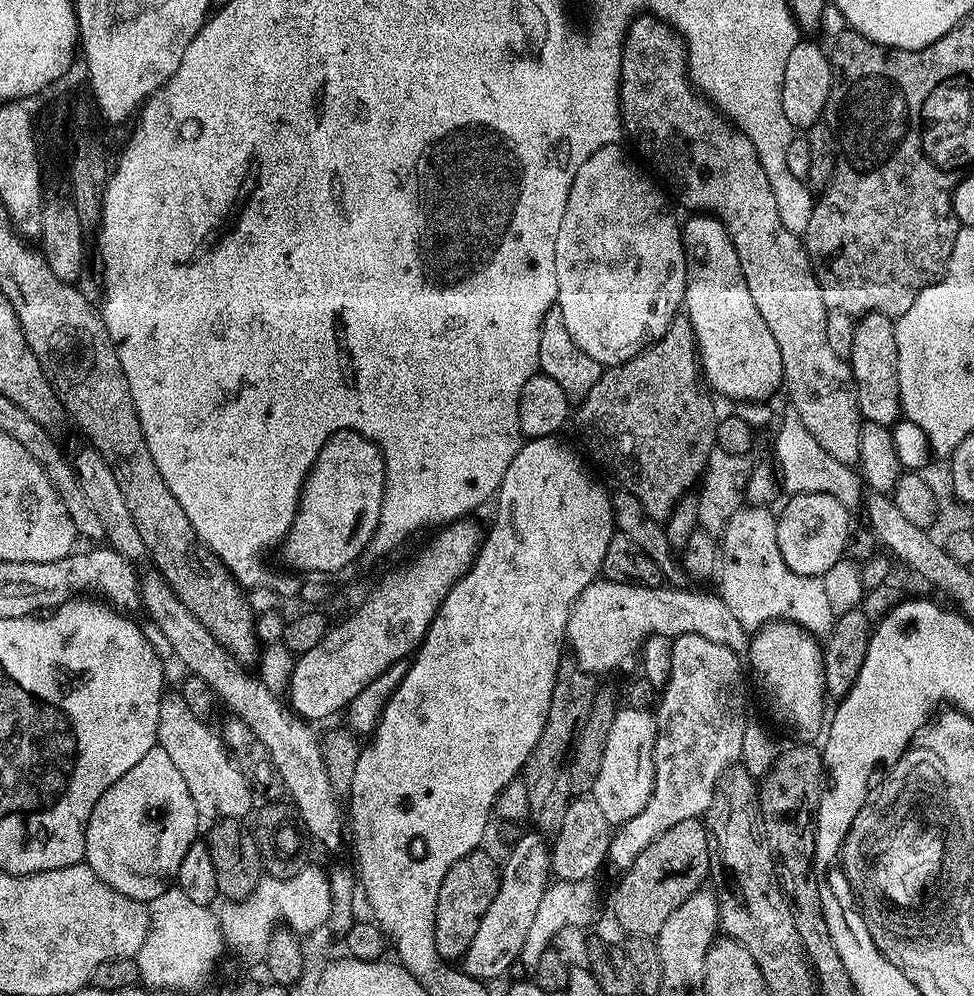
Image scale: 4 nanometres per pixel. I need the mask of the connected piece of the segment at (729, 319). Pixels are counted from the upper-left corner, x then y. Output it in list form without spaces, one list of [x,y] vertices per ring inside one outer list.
[[[701,214],[691,219],[683,238],[688,254],[683,311],[692,327],[703,375],[705,372],[709,382],[732,400],[770,399],[776,391],[781,391],[784,383],[782,354],[778,350],[778,342],[774,342],[774,334],[770,334],[770,326],[766,326],[762,314],[758,314],[758,306],[754,306],[754,298],[750,298],[750,290],[742,274],[742,264],[738,262],[741,252],[734,250],[734,242],[728,237],[727,228],[717,220],[704,218]]]

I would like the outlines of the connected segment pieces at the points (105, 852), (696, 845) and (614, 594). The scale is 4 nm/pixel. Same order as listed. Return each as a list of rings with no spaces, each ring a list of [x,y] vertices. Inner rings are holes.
[[[158,746],[152,747],[130,770],[117,778],[95,804],[87,824],[85,863],[88,868],[94,870],[94,874],[97,874],[100,881],[106,882],[114,891],[132,899],[136,904],[149,904],[168,887],[170,882],[168,878],[173,879],[177,875],[183,862],[182,852],[186,850],[188,842],[197,841],[198,822],[200,822],[200,815],[190,796],[186,780],[182,778],[182,774],[178,772],[178,768],[174,766],[164,750]],[[154,788],[156,790],[164,788],[164,790],[169,792],[170,798],[168,798],[168,793],[164,794],[164,808],[166,808],[166,812],[164,812],[162,822],[150,822],[150,826],[146,826],[150,812],[148,811],[148,814],[146,814],[146,804],[140,804],[140,802],[160,802],[160,800],[156,800],[156,794],[152,794]],[[124,838],[126,840],[130,838],[130,844],[134,848],[142,848],[142,858],[144,858],[146,848],[148,848],[148,852],[152,852],[152,858],[148,858],[148,862],[154,862],[154,866],[150,866],[150,868],[118,868],[116,864],[122,862],[120,850],[122,850]]]
[[[690,819],[670,826],[656,840],[652,840],[641,853],[634,858],[629,868],[623,869],[620,881],[616,884],[616,893],[612,896],[612,912],[616,920],[625,928],[628,936],[646,936],[655,938],[665,925],[666,918],[705,887],[708,880],[708,838],[709,829],[699,819]]]
[[[597,578],[586,586],[572,601],[566,629],[566,644],[572,647],[575,667],[587,674],[608,672],[616,668],[632,651],[643,645],[648,628],[662,628],[672,620],[668,608],[672,608],[672,596],[664,596],[664,586],[636,592],[638,586],[627,584],[625,588],[612,588],[613,580]]]

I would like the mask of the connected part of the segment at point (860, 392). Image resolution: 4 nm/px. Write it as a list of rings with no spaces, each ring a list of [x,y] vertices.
[[[869,312],[855,321],[850,363],[856,380],[854,395],[858,398],[861,417],[870,423],[895,425],[901,419],[902,409],[898,386],[898,342],[892,318],[881,312]]]

